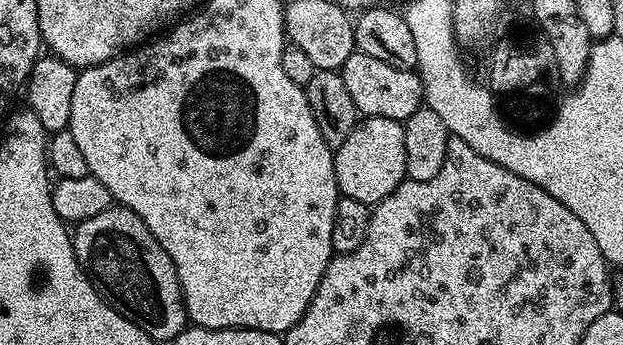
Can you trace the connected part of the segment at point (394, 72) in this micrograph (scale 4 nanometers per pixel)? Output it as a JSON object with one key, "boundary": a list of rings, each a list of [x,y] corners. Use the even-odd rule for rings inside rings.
{"boundary":[[[354,52],[351,56],[347,56],[340,72],[343,76],[343,84],[347,84],[351,100],[355,100],[358,115],[404,123],[405,119],[422,109],[425,92],[421,75],[416,69],[391,68],[391,64],[383,64],[383,60],[375,60],[375,56]]]}

